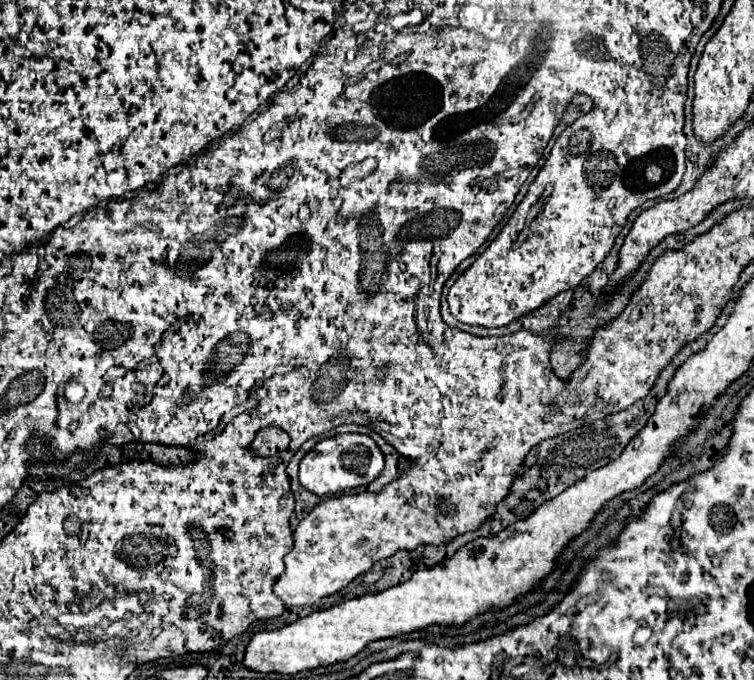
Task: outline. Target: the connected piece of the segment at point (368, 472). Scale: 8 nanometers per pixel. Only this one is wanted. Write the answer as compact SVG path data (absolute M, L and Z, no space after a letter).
M339 434L321 440L311 448L311 452L299 464L299 480L309 492L317 496L335 496L371 484L381 474L383 466L385 458L379 446L369 436Z

